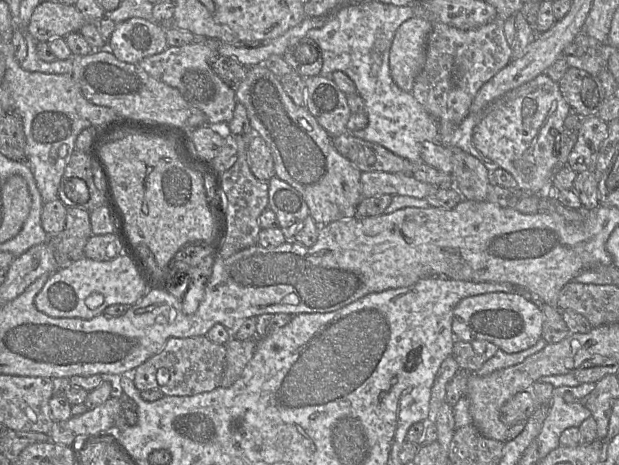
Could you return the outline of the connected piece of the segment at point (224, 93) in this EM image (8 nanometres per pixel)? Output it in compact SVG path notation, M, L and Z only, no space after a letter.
M205 39L180 47L168 47L159 54L143 58L137 66L155 79L178 89L188 103L205 114L208 125L229 123L237 104L235 89L225 84L211 68L214 58L220 56L217 53L219 42L222 41Z

